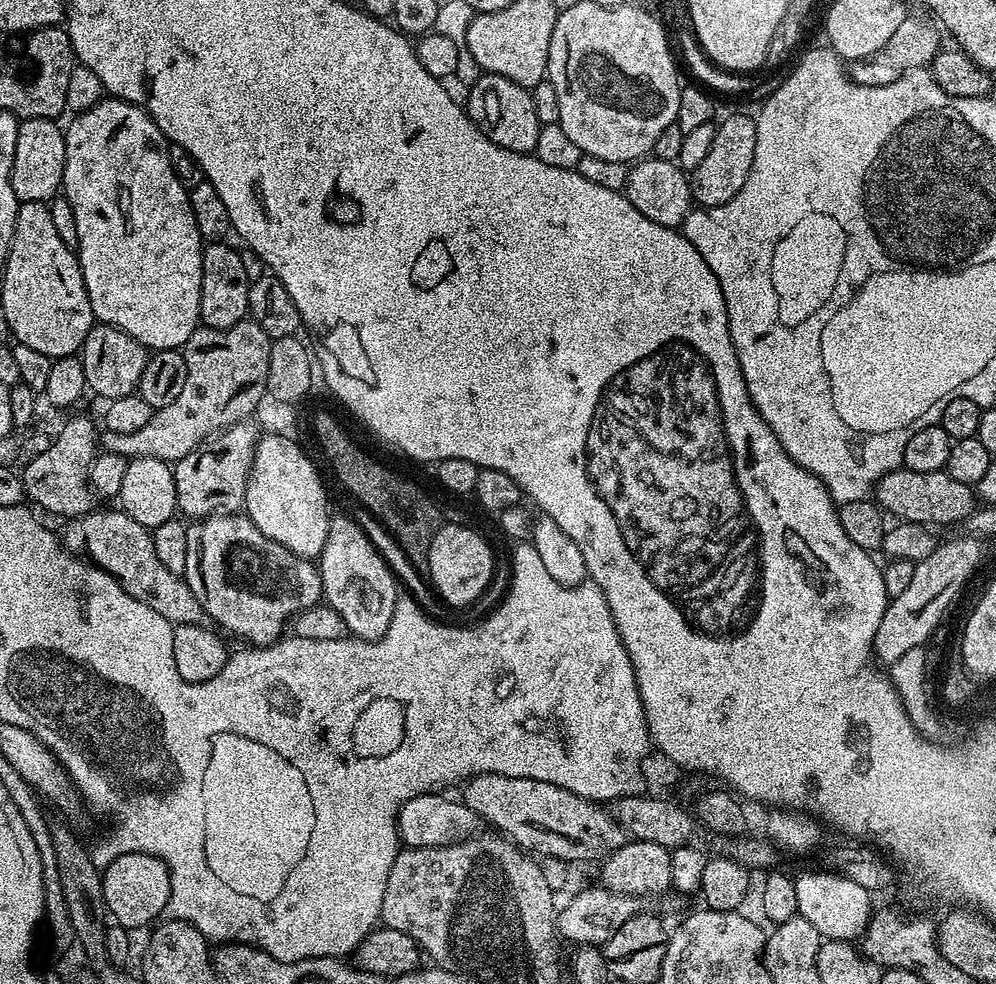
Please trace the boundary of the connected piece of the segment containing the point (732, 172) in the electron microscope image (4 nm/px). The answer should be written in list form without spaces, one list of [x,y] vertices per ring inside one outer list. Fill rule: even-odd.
[[[736,112],[721,123],[715,125],[716,133],[706,158],[698,163],[696,169],[690,172],[692,199],[699,207],[713,208],[728,204],[742,186],[746,186],[746,178],[750,175],[750,165],[754,163],[754,138],[756,137],[756,122],[751,115],[743,116]]]

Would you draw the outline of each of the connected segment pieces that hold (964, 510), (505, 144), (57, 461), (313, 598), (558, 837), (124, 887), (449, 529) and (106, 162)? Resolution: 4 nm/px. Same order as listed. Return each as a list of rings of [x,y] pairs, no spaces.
[[[901,466],[883,476],[875,484],[874,492],[876,492],[875,503],[879,504],[889,517],[896,516],[892,518],[900,522],[914,522],[925,526],[963,525],[978,508],[978,497],[973,485],[958,482],[958,478],[950,478],[947,470],[918,474],[914,470]]]
[[[493,72],[480,75],[467,89],[466,111],[472,120],[498,146],[515,152],[535,153],[538,142],[540,119],[534,114],[534,98],[529,89],[518,86],[518,82],[510,82],[510,78],[502,78]]]
[[[76,416],[60,428],[60,433],[52,436],[52,445],[29,464],[23,465],[25,497],[37,509],[45,508],[56,516],[75,518],[93,511],[94,493],[88,484],[88,471],[98,454],[98,432],[96,424],[88,416]]]
[[[244,514],[206,516],[188,524],[186,534],[186,570],[184,581],[194,590],[194,598],[204,608],[205,617],[225,633],[233,632],[252,646],[275,644],[285,635],[286,625],[302,610],[322,600],[319,567],[311,559],[295,556],[286,546],[266,538],[258,526]]]
[[[502,774],[473,776],[463,785],[462,799],[474,814],[480,816],[485,825],[493,824],[499,835],[509,839],[519,848],[537,857],[553,856],[569,862],[575,860],[596,860],[607,857],[609,852],[618,850],[626,842],[624,827],[612,816],[603,803],[574,794],[562,786],[550,782],[538,782],[534,778],[510,778]]]
[[[145,852],[120,855],[105,865],[102,872],[103,898],[109,915],[128,931],[149,927],[167,909],[170,896],[170,876],[165,863],[157,856]]]
[[[445,523],[438,534],[434,534],[434,542],[430,542],[426,575],[446,603],[456,608],[472,604],[492,580],[492,548],[474,529],[464,524]]]
[[[101,98],[92,108],[75,113],[73,120],[64,128],[66,142],[66,166],[64,167],[64,182],[62,195],[68,199],[74,210],[74,222],[78,222],[78,255],[80,269],[84,275],[86,294],[90,298],[93,317],[99,323],[113,324],[118,330],[130,334],[149,350],[162,348],[183,349],[200,324],[200,295],[202,294],[202,254],[205,241],[198,230],[198,222],[194,222],[194,210],[190,206],[189,189],[182,186],[178,174],[174,174],[174,166],[170,162],[168,149],[170,141],[163,130],[154,122],[154,118],[137,104],[115,98]]]

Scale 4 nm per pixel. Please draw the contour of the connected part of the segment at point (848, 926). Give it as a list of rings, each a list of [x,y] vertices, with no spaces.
[[[819,871],[804,872],[795,877],[794,891],[798,893],[798,915],[806,918],[806,922],[810,922],[810,926],[814,926],[814,930],[818,930],[824,940],[859,941],[868,929],[868,919],[874,911],[873,893],[834,871]]]

